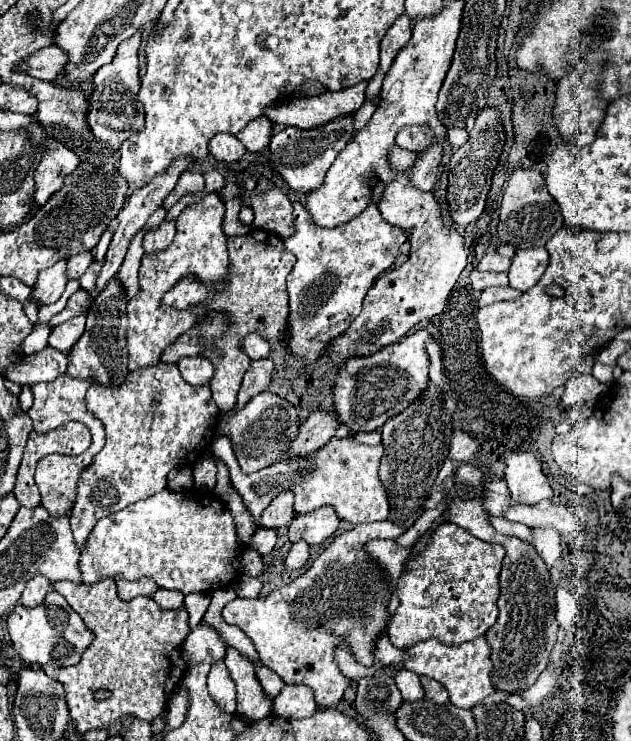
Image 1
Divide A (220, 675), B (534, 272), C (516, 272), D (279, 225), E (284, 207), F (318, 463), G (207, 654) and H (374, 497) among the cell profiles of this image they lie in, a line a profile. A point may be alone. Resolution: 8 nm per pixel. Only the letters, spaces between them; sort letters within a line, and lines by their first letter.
A
B C
D E
F H
G

